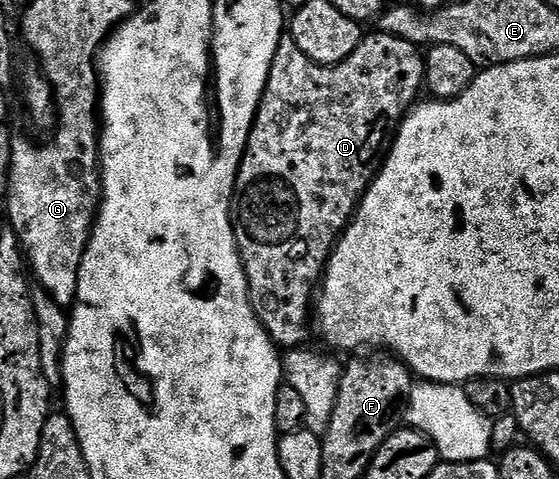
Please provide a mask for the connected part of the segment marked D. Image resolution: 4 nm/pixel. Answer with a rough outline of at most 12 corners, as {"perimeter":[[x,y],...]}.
{"perimeter":[[379,30],[281,36],[232,191],[248,297],[299,349],[425,87]]}

